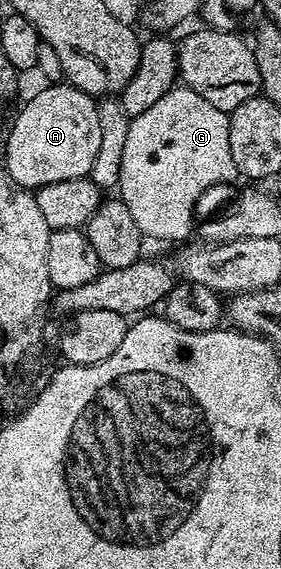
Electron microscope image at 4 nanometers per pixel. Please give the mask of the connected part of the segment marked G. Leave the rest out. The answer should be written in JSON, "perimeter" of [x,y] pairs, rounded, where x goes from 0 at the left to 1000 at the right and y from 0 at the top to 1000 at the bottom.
{"perimeter":[[[658,153],[605,156],[598,167],[584,167],[584,174],[566,174],[541,188],[527,188],[527,195],[512,195],[512,202],[466,206],[463,221],[456,223],[456,244],[441,250],[441,279],[427,279],[427,315],[420,316],[416,337],[427,341],[427,351],[456,364],[456,371],[470,371],[470,385],[484,385],[484,399],[498,399],[498,406],[523,418],[552,417],[562,424],[648,424],[673,409],[687,411],[698,402],[690,366],[701,364],[705,351],[744,332],[762,332],[772,325],[790,325],[801,318],[836,316],[847,311],[840,286],[826,286],[826,258],[811,258],[815,221],[819,209],[808,199],[754,188],[754,181],[740,181],[740,174],[698,167],[698,160]]]}

